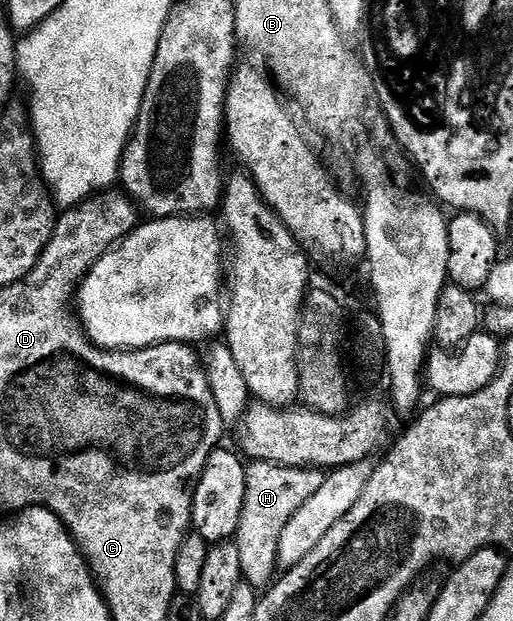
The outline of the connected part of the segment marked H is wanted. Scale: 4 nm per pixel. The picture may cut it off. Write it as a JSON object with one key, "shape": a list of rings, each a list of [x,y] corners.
{"shape":[[[248,462],[246,464],[247,480],[243,486],[243,508],[239,514],[239,525],[235,529],[233,543],[240,551],[240,569],[242,578],[256,589],[263,589],[276,578],[278,543],[282,530],[290,519],[322,487],[324,472],[306,467],[280,467],[273,463]]]}

